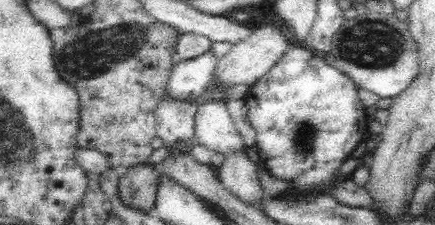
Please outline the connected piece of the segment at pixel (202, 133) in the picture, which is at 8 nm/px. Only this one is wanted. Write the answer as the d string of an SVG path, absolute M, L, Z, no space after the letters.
M208 100L197 106L194 117L196 143L224 156L239 151L244 145L241 134L230 118L224 101Z

